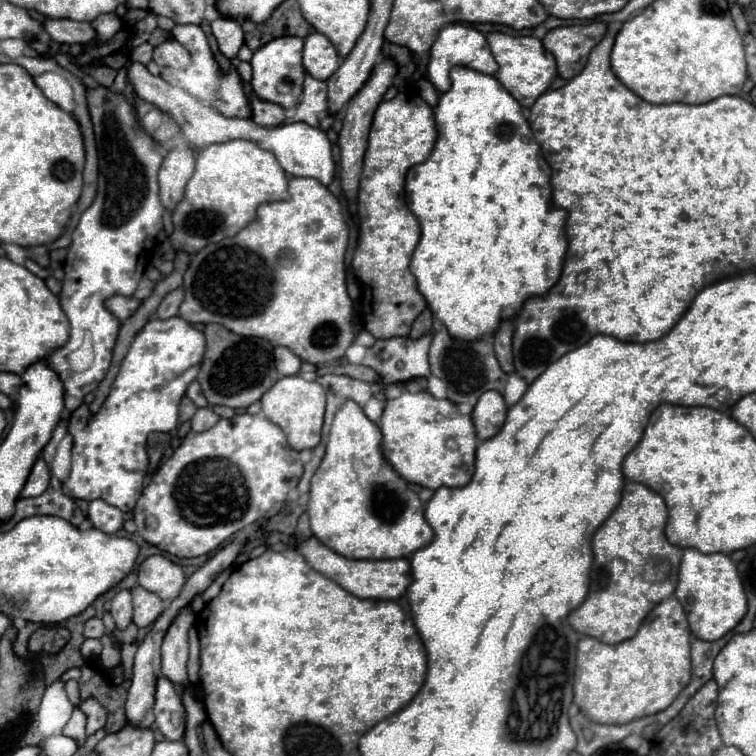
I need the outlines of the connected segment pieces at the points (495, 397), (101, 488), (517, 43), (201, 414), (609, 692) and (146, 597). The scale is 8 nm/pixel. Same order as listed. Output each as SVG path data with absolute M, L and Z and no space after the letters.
M490 390L488 394L482 394L480 402L474 406L474 412L472 412L478 438L488 440L492 438L492 434L498 434L500 426L504 426L506 414L508 414L508 406L500 392Z
M180 316L168 320L148 320L148 324L130 344L130 350L120 364L120 372L100 412L91 414L88 405L83 403L69 419L69 433L74 436L74 448L72 470L68 480L62 484L64 494L88 502L102 498L122 512L132 512L142 494L142 482L148 470L148 434L170 432L178 426L178 406L188 384L198 374L196 364L200 364L204 358L204 346L204 334Z
M490 32L486 38L492 56L498 62L496 80L520 102L520 106L530 108L538 100L538 96L542 96L548 90L552 78L556 76L554 56L548 50L544 50L538 38L532 36L510 36L500 32Z
M198 408L198 412L192 416L192 430L194 432L210 430L218 420L220 420L220 416L216 416L210 408Z
M674 596L658 604L630 640L610 646L584 636L576 654L574 704L598 724L628 724L666 710L690 682L690 642L684 608Z
M142 586L132 588L132 598L134 598L134 624L138 628L154 624L164 610L164 602L156 594L144 590Z

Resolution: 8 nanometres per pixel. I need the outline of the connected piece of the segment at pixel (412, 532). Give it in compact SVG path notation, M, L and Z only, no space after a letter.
M346 402L332 422L332 430L326 442L326 456L316 474L312 476L308 516L314 536L324 546L338 552L344 558L410 558L416 550L420 550L432 540L432 528L428 526L428 522L424 522L424 504L420 502L418 494L408 490L406 480L388 464L388 460L382 454L380 428L366 418L366 414L356 402Z

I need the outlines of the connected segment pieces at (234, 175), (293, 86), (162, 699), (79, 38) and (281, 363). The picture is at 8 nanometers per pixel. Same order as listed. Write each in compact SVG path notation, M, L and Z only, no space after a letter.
M230 140L206 146L196 156L196 172L186 184L186 196L172 214L172 246L190 254L206 244L236 236L256 220L260 204L288 200L288 178L276 156L252 140Z
M274 38L268 46L262 46L254 52L252 64L252 90L264 102L274 102L282 108L294 108L300 102L302 82L304 82L304 66L302 66L302 38Z
M160 676L156 684L156 704L158 730L168 740L182 740L186 732L186 710L178 688L164 676Z
M48 18L44 22L44 30L58 44L86 44L94 38L90 22L76 22L68 18Z
M278 346L274 348L274 362L276 362L276 370L284 376L292 376L298 374L300 370L300 358L296 358L296 354L292 354L288 348Z

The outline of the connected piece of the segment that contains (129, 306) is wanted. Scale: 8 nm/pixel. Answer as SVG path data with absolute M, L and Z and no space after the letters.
M110 296L106 302L104 302L106 310L110 314L114 314L118 320L126 320L128 316L132 316L132 312L140 306L140 300L136 298L130 298L130 296Z

